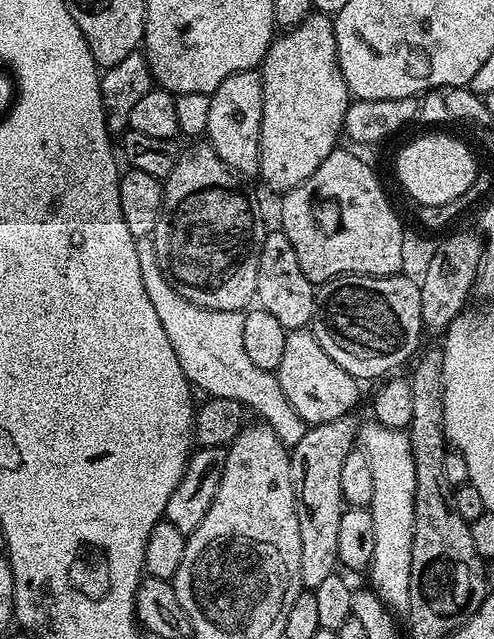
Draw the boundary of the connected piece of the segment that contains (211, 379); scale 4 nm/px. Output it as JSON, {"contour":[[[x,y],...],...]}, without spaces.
{"contour":[[[137,238],[138,264],[142,268],[142,285],[146,288],[146,296],[150,296],[150,305],[154,312],[158,312],[158,320],[162,320],[162,328],[166,331],[166,336],[170,340],[170,348],[174,348],[174,356],[178,356],[178,364],[182,364],[182,372],[192,383],[197,391],[205,390],[205,395],[213,398],[225,398],[243,404],[249,411],[257,414],[255,416],[261,423],[264,423],[277,434],[279,440],[287,448],[298,444],[302,440],[306,424],[294,412],[290,400],[282,392],[282,384],[276,379],[275,373],[270,370],[258,368],[258,364],[250,361],[250,356],[246,356],[246,347],[242,345],[242,328],[244,327],[244,314],[239,310],[222,312],[221,310],[211,310],[202,308],[198,304],[190,304],[162,276],[162,268],[158,264],[156,255],[156,244],[152,238]]]}

